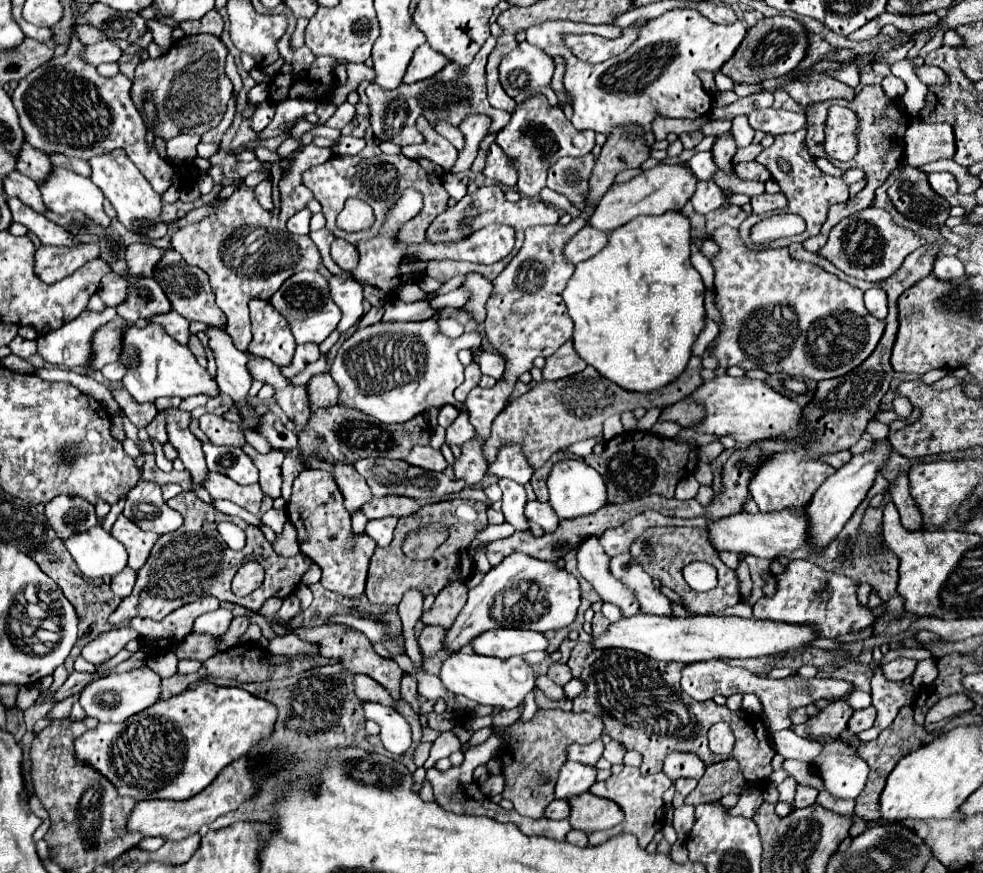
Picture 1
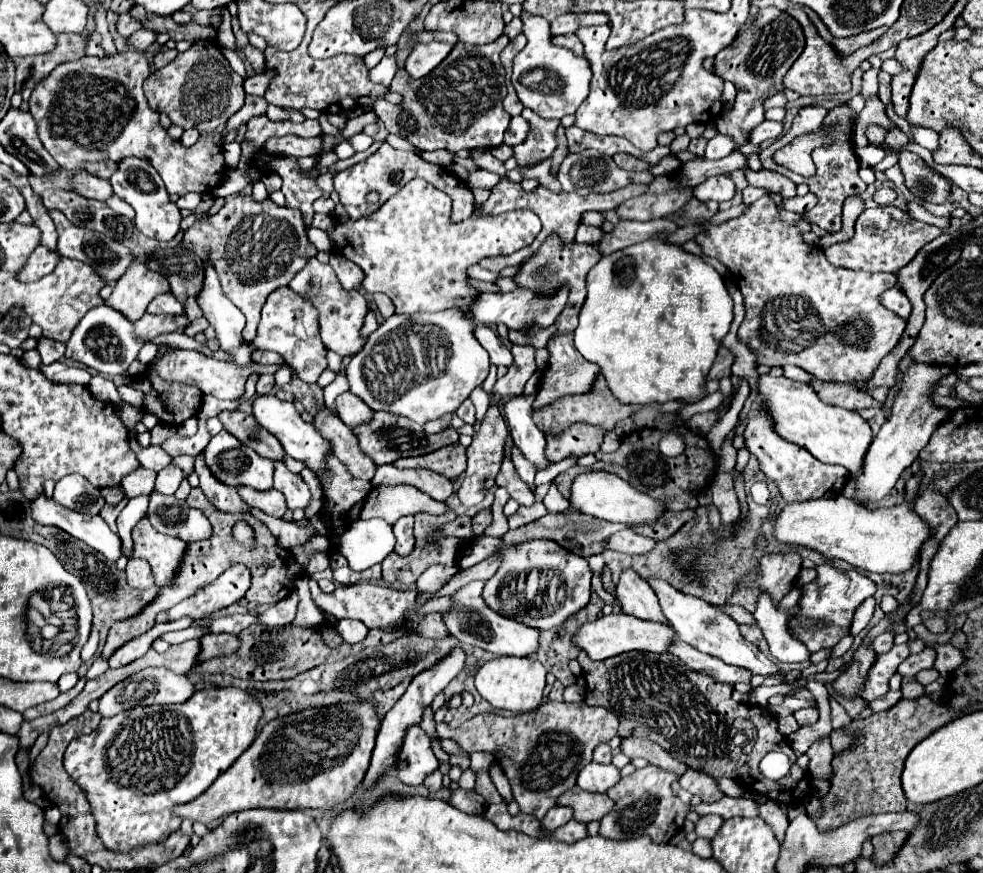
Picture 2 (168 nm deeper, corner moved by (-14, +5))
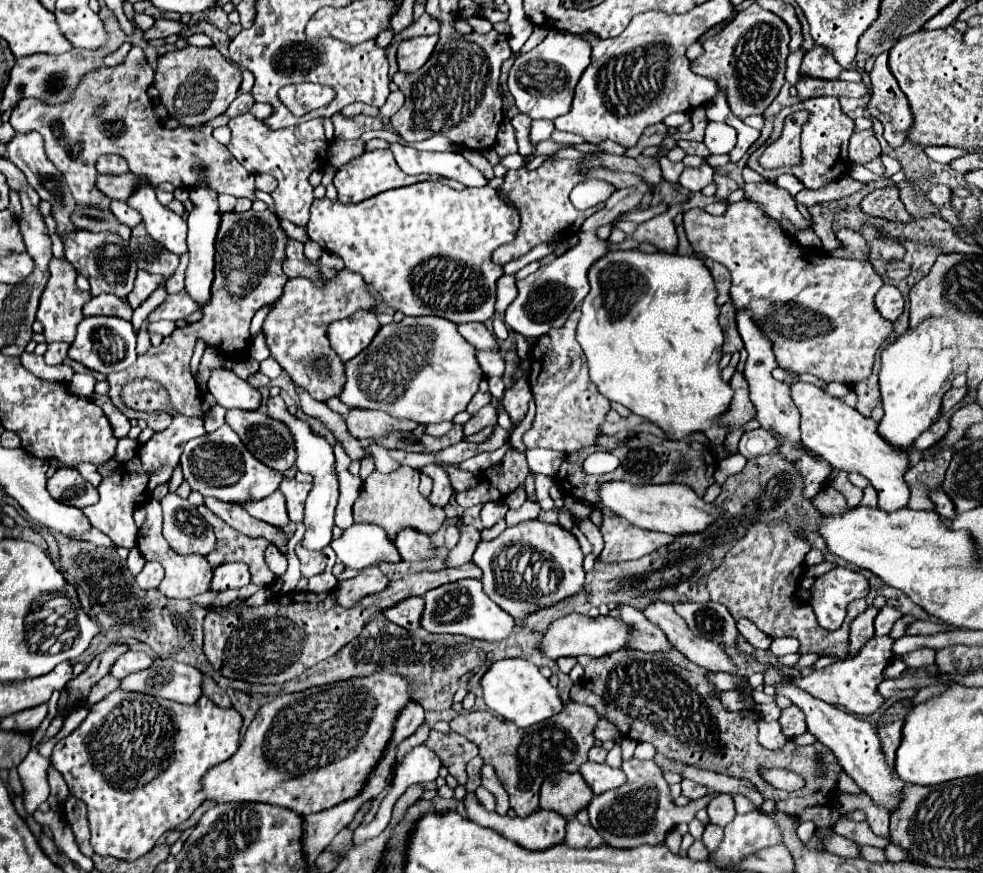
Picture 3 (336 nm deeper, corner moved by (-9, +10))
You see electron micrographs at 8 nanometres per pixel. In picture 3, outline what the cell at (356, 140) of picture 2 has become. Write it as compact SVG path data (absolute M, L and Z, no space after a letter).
M392 144L398 166L406 174L432 174L454 178L466 186L482 188L488 184L484 174L476 170L460 152L418 152L410 146Z

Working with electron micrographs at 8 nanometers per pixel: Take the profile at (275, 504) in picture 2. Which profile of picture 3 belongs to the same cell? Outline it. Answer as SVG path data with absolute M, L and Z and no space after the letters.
M282 492L270 498L264 498L262 502L250 502L250 506L244 506L244 508L250 512L250 516L264 520L276 528L284 528L290 522L288 512L286 512L286 500Z

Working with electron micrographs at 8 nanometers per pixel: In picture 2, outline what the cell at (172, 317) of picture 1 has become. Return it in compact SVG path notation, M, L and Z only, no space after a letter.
M171 293L157 295L157 297L149 303L147 311L153 313L153 315L183 315L183 313L185 313L183 305L181 305Z

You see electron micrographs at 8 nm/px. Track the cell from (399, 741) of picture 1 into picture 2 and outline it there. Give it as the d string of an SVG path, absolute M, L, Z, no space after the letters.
M411 725L405 731L405 739L397 761L399 761L399 777L407 785L423 783L425 775L429 775L439 767L439 761L429 745L429 735L419 725Z

